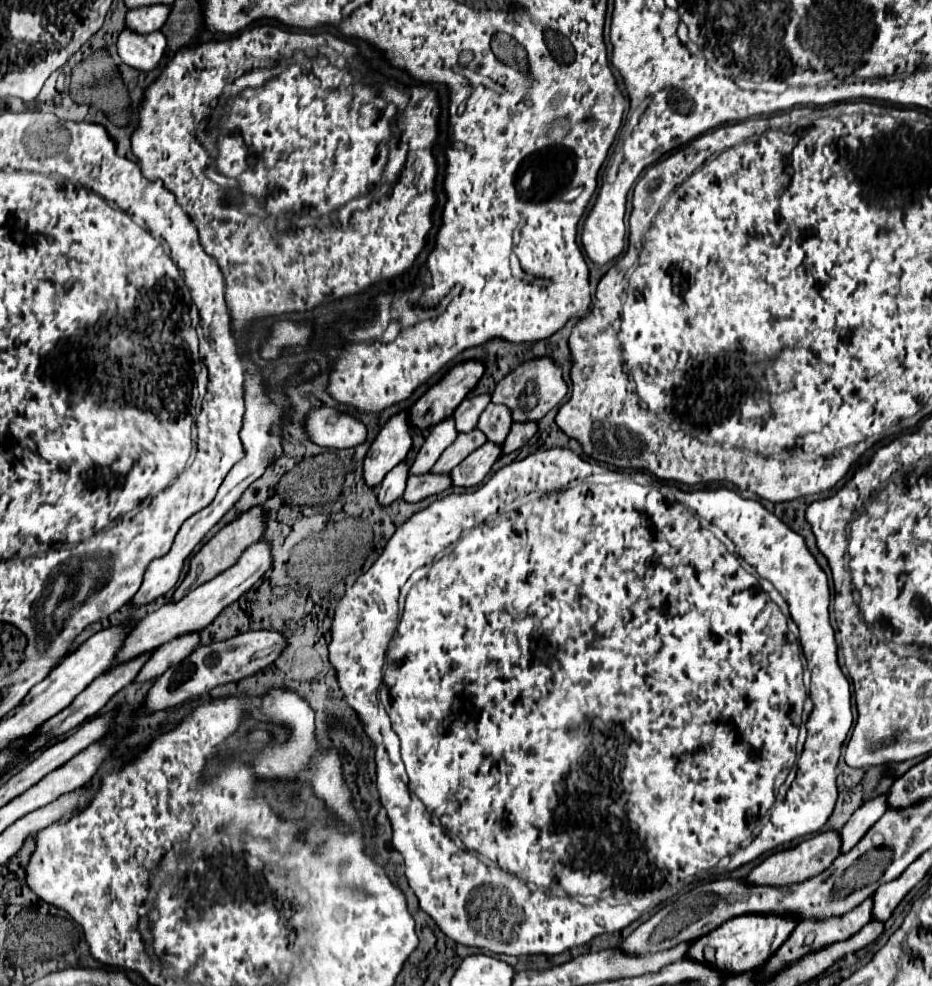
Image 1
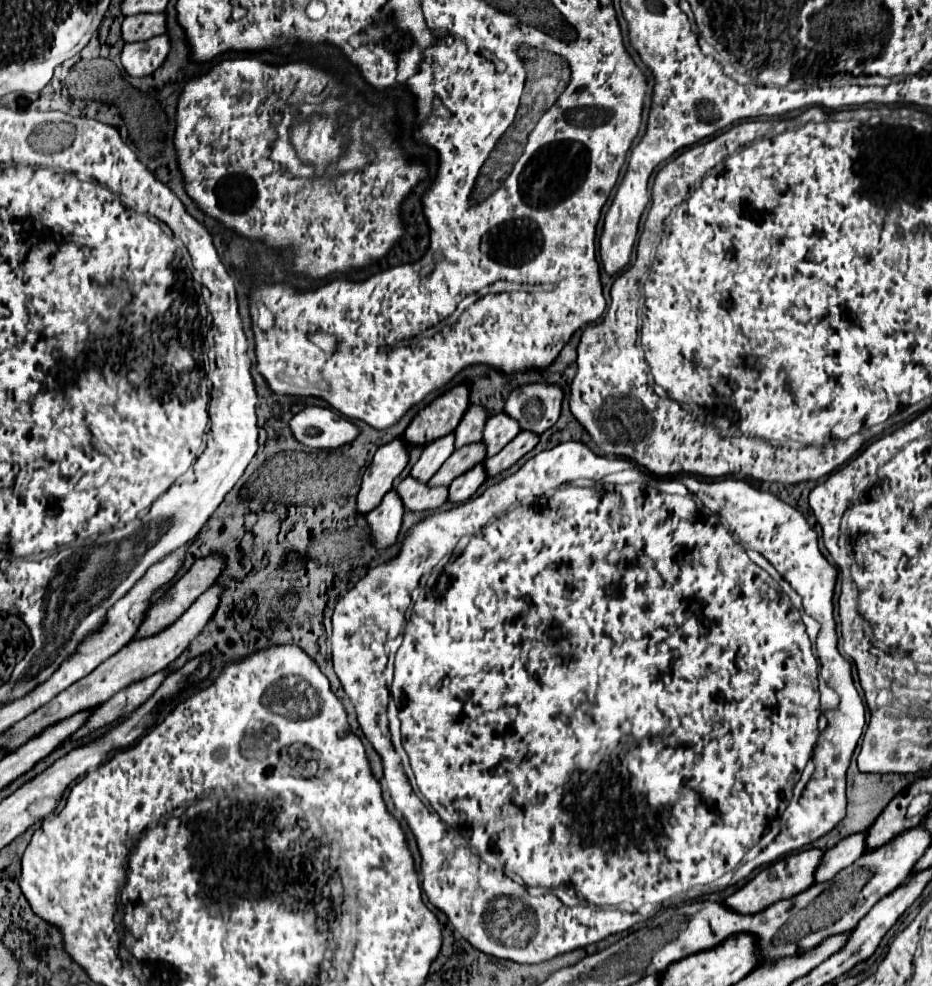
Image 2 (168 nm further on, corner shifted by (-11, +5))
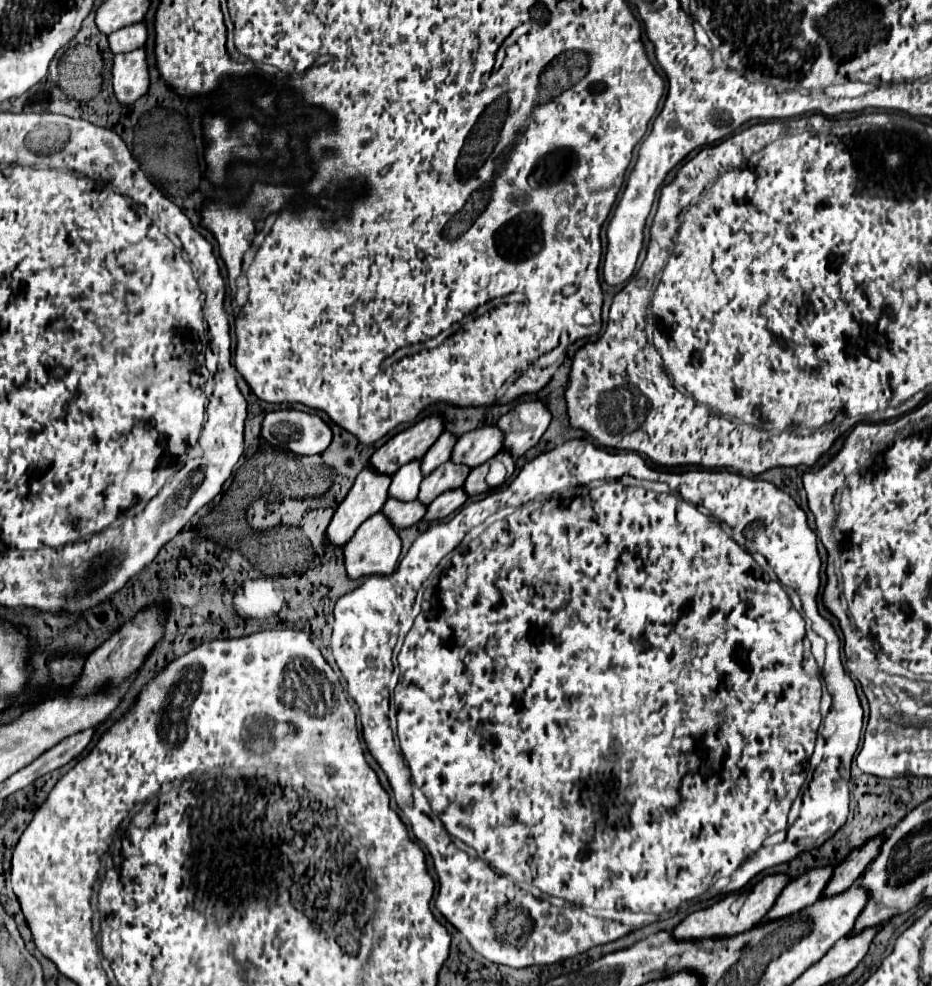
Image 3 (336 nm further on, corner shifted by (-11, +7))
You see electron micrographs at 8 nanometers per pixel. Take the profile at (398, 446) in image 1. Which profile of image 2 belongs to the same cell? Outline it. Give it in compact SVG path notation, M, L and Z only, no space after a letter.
M402 437L378 447L372 465L366 469L362 477L362 487L358 493L358 511L370 513L394 487L394 481L408 465L408 445Z

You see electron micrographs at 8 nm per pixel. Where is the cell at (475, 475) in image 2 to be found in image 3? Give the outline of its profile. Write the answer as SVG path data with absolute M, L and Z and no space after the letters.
M452 489L442 493L438 499L434 499L428 507L426 507L426 517L424 521L438 521L448 517L450 513L454 513L458 507L462 507L466 503L466 493L462 489Z

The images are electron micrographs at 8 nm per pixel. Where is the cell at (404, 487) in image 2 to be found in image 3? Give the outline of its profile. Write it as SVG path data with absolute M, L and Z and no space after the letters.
M388 499L386 505L382 507L382 513L388 517L388 521L392 521L394 529L400 531L400 529L416 525L424 517L426 507L418 501L402 503L402 501L396 501L396 499Z

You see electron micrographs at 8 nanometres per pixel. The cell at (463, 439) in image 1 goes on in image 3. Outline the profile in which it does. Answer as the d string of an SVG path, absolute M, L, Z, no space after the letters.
M452 461L440 465L434 473L430 473L422 481L420 493L418 493L418 501L422 501L424 505L430 505L444 491L458 489L466 481L468 473L470 473L470 469L466 465L456 465Z

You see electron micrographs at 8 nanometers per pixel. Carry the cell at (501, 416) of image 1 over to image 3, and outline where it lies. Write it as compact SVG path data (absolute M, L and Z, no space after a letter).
M480 427L466 435L462 435L456 445L454 453L450 455L452 463L478 467L486 461L490 461L502 447L502 431L498 427Z

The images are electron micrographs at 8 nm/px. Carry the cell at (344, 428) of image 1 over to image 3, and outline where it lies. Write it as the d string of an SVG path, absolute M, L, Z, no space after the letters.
M278 409L264 415L260 437L272 447L296 455L316 455L330 445L332 431L318 415Z

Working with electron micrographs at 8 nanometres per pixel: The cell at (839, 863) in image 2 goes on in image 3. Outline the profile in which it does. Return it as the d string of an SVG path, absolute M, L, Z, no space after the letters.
M820 867L790 881L778 895L778 901L774 903L770 913L760 921L760 925L764 925L764 921L788 917L790 913L800 913L806 905L818 901L818 897L822 895L822 887L826 887L826 881L832 877L832 871L834 867Z

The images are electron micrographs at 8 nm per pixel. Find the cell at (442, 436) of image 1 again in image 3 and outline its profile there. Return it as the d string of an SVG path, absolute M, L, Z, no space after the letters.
M412 461L392 475L388 497L398 497L398 501L414 501L418 497L420 481L420 461Z

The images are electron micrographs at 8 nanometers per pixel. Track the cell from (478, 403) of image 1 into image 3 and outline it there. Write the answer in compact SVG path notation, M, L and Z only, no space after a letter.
M442 433L436 439L436 443L422 457L422 475L424 477L428 477L438 465L442 465L442 463L446 463L450 459L454 443L456 443L456 437L452 433Z

